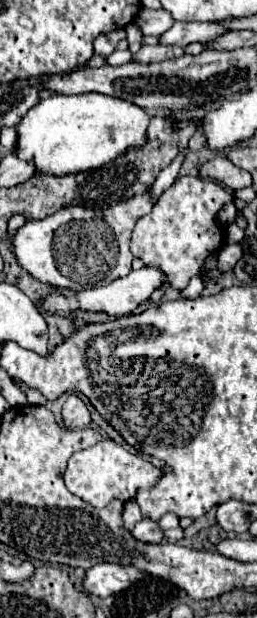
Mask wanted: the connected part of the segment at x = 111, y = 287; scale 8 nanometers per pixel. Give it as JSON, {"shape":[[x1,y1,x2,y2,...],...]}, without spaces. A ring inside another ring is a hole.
{"shape":[[143,266,141,270,131,270,125,278,117,278,115,282,107,284,107,286,101,286,101,288,91,288,91,290,83,290,83,292,71,292,69,296,63,294,53,294,47,298,45,302,45,308,49,312,57,312,57,314,71,314,73,310,77,308,83,308,83,310,95,310,95,312,107,312,111,316,127,316,131,314,141,302,149,300,149,296,161,288,163,284,167,282,167,276,163,274,163,270,159,270,157,266]]}

